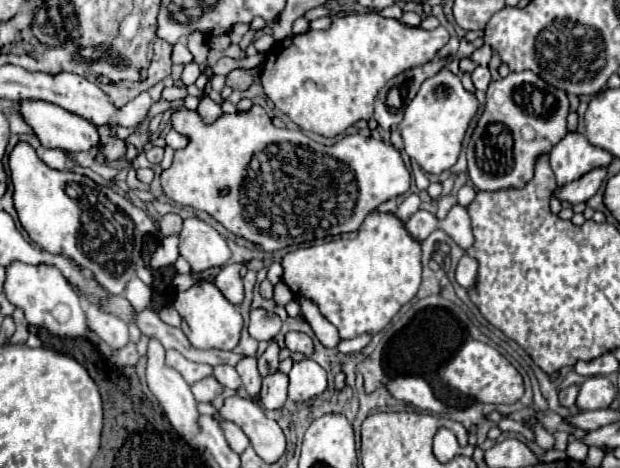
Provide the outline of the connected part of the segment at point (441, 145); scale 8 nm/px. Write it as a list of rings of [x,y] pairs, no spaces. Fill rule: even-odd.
[[[442,68],[436,76],[422,82],[418,94],[406,106],[406,116],[404,122],[400,124],[406,154],[412,160],[416,160],[424,172],[440,174],[444,170],[450,170],[458,160],[464,134],[476,112],[478,112],[476,96],[464,90],[456,74],[452,74],[448,68]]]

